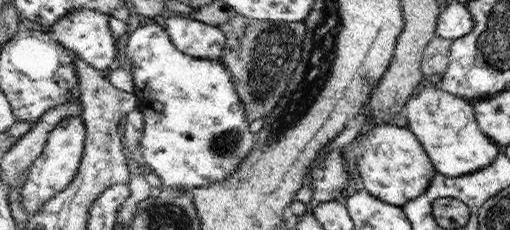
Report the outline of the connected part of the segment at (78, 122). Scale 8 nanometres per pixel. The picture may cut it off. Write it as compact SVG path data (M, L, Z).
M69 116L55 126L48 135L48 144L42 156L29 171L28 180L22 186L22 203L27 214L36 214L50 198L62 192L72 182L81 163L84 145L85 124L80 116Z

